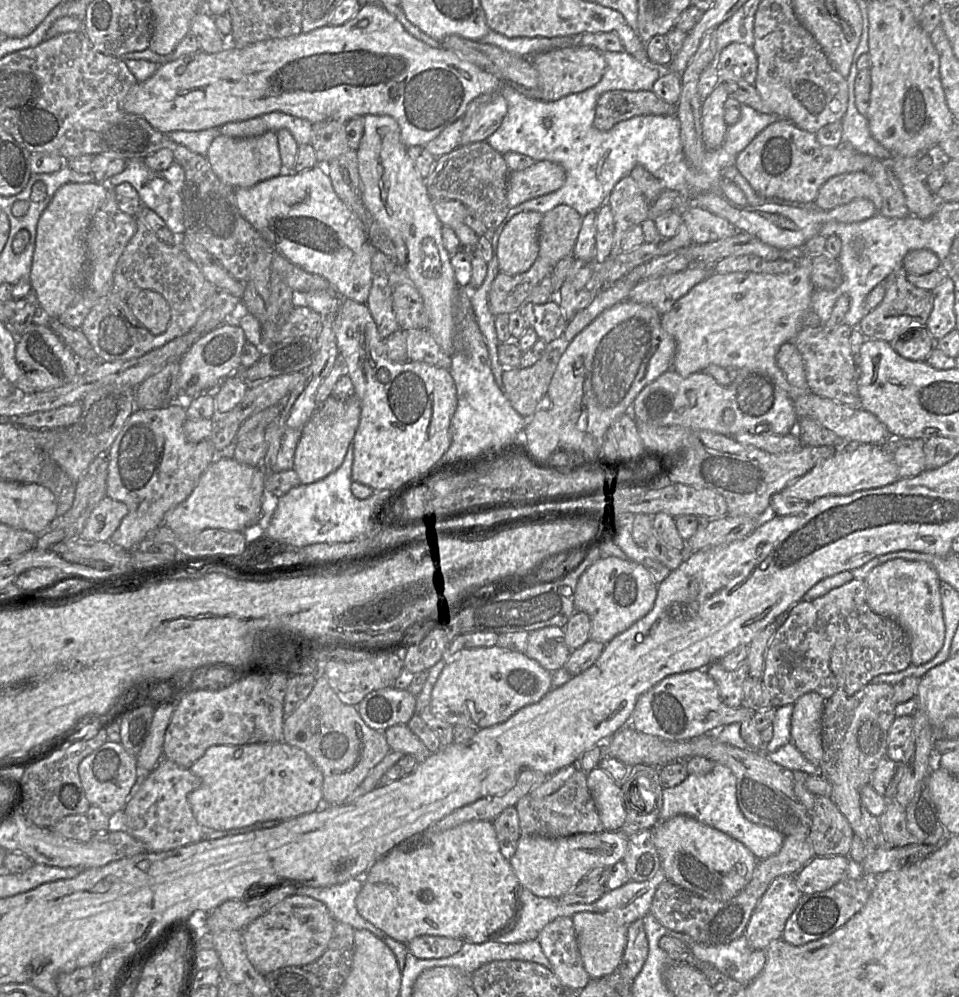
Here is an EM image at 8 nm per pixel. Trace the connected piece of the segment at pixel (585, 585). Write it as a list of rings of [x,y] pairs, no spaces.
[[[608,559],[595,562],[579,578],[574,594],[575,611],[582,611],[590,617],[589,640],[607,644],[643,618],[654,605],[657,587],[650,573],[642,565],[631,560]]]

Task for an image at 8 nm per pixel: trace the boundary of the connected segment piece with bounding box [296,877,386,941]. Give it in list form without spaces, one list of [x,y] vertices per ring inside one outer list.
[[[354,877],[329,886],[299,887],[296,894],[319,900],[326,905],[335,921],[349,924],[355,930],[369,930],[384,941],[386,933],[365,920],[357,910],[356,898],[362,886],[362,877]]]

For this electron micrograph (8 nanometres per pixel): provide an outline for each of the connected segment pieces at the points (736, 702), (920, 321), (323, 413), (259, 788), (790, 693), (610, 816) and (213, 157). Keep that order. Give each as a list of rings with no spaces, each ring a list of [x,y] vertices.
[[[714,662],[706,672],[718,686],[722,701],[729,707],[739,708],[743,705],[743,683],[749,676],[747,662],[743,662],[733,671],[726,670],[720,662]]]
[[[902,266],[884,279],[884,288],[885,295],[881,303],[865,314],[857,327],[866,340],[878,340],[890,344],[909,327],[925,327],[933,308],[929,291],[911,285]]]
[[[354,393],[344,398],[330,396],[317,407],[317,410],[302,429],[294,455],[293,469],[301,484],[317,482],[342,465],[348,447],[358,429],[361,412],[361,403]]]
[[[284,741],[278,743],[253,743],[245,745],[214,745],[209,747],[205,753],[189,768],[190,771],[201,779],[201,785],[188,796],[188,802],[196,820],[204,828],[215,830],[243,828],[255,823],[266,821],[286,821],[302,814],[316,811],[322,804],[323,776],[320,769],[313,763],[305,751],[291,746]]]
[[[852,579],[822,597],[811,601],[802,600],[788,610],[787,618],[777,629],[765,653],[762,682],[770,694],[772,707],[794,704],[799,697],[808,692],[816,692],[825,700],[829,699],[838,687],[830,668],[830,654],[835,645],[843,645],[847,651],[844,690],[849,696],[869,684],[874,677],[901,672],[912,664],[912,649],[906,630],[894,619],[872,611],[866,601],[864,580]]]
[[[599,766],[587,773],[587,786],[606,831],[619,831],[626,818],[621,787]]]
[[[267,131],[262,136],[250,138],[219,135],[209,147],[206,158],[216,176],[235,189],[255,186],[262,181],[281,175],[284,170],[277,134],[274,131]]]

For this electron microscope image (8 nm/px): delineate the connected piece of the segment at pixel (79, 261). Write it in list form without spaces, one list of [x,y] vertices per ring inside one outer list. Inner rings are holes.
[[[70,182],[56,191],[39,219],[30,282],[39,306],[50,319],[59,319],[84,286],[86,234],[94,214],[108,196],[104,182]]]

